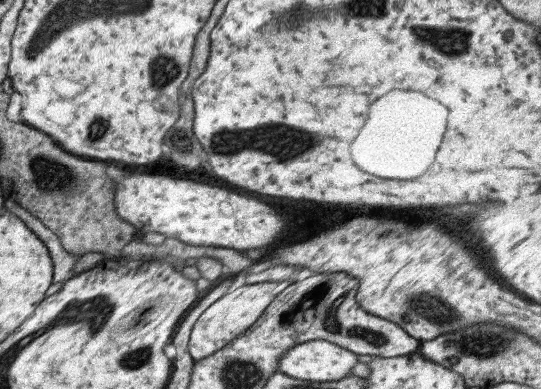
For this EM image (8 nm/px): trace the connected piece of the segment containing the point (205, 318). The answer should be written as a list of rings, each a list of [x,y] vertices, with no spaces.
[[[278,282],[244,284],[214,301],[193,324],[188,341],[188,352],[194,361],[199,361],[219,351],[239,334],[244,334],[249,328],[253,327],[263,310],[280,291],[281,287],[279,287]]]

